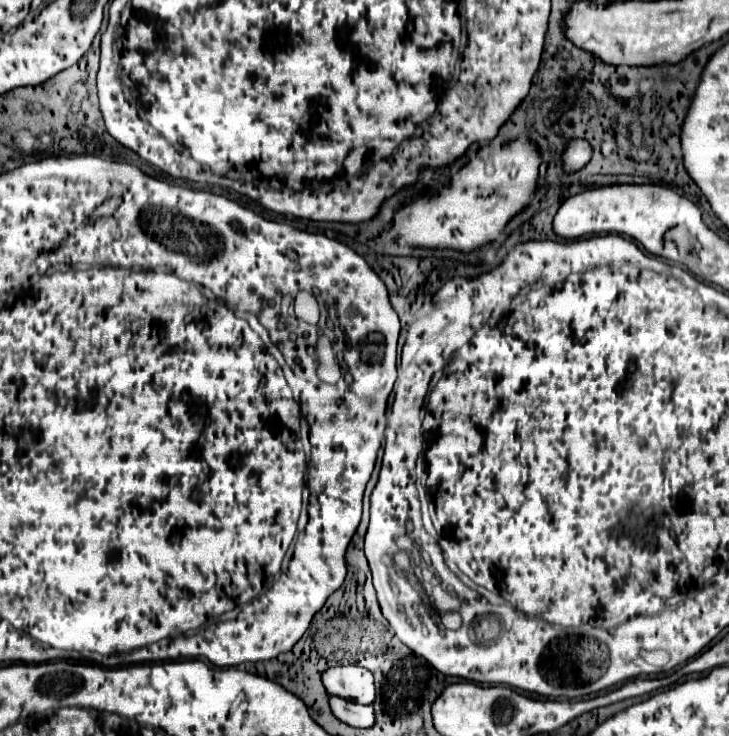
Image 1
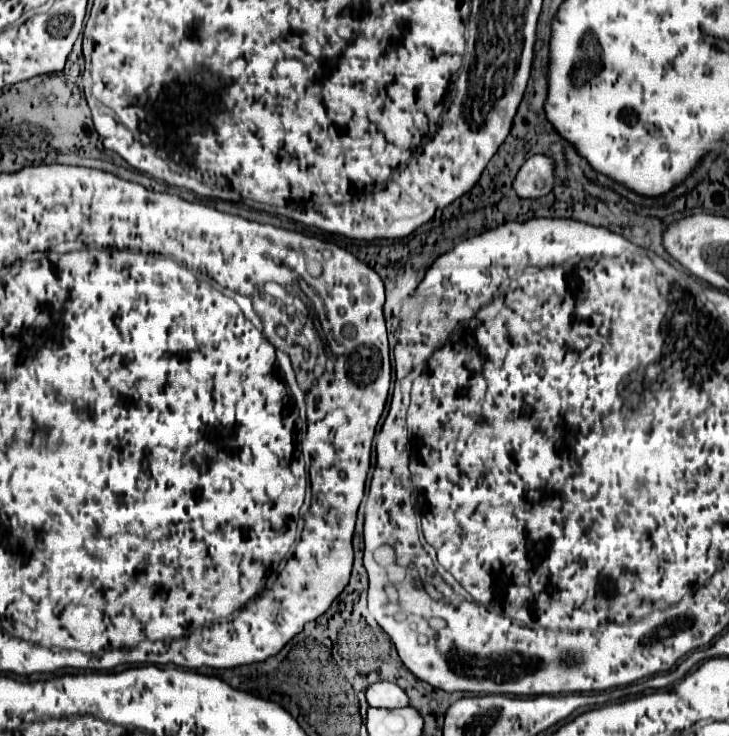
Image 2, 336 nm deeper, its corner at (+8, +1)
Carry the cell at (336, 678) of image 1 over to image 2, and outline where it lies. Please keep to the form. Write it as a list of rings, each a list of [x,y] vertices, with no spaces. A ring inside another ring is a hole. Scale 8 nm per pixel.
[[[383,681],[383,683],[375,683],[371,685],[367,691],[367,701],[371,707],[407,707],[409,705],[409,697],[405,695],[405,691],[401,687],[397,687],[395,683]]]

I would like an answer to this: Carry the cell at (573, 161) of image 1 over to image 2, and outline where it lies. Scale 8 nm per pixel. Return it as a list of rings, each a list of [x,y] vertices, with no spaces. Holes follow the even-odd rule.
[[[533,155],[517,171],[513,189],[521,199],[537,199],[547,195],[553,189],[553,183],[555,183],[553,159],[547,155]]]

